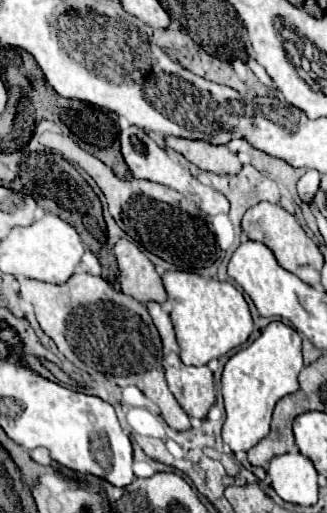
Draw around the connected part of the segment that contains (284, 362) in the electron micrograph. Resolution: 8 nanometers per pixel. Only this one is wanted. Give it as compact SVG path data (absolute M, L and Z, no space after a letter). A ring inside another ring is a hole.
M271 321L261 335L225 363L221 377L221 393L225 399L227 419L223 425L223 441L229 449L249 451L269 435L269 423L275 403L299 389L299 373L303 369L303 337L283 321Z

